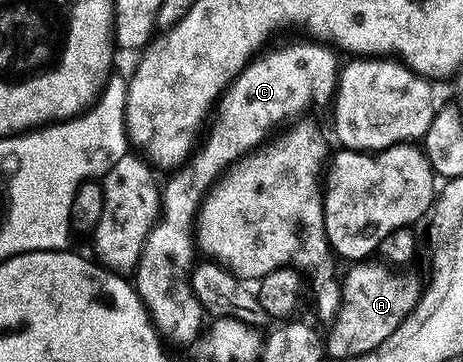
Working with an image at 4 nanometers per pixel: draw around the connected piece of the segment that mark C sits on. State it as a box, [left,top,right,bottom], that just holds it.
[132,40,340,344]

